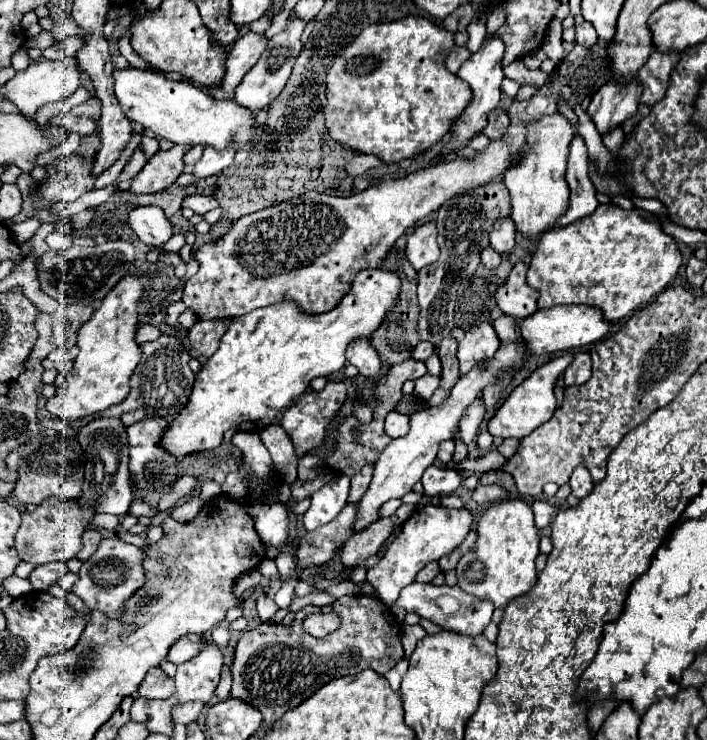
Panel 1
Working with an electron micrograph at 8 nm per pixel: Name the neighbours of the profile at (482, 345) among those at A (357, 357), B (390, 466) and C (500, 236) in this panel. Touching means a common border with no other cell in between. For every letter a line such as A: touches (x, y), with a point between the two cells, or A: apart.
A: apart
B: touches (484, 363)
C: apart

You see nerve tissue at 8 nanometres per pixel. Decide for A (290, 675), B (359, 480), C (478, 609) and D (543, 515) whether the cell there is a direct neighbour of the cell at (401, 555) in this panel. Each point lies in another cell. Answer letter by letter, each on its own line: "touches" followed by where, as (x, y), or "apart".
A: touches (382, 601)
B: apart
C: touches (400, 592)
D: apart

